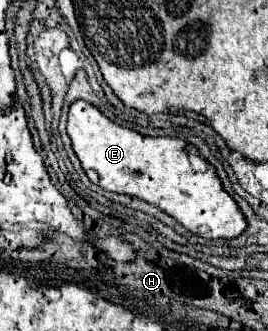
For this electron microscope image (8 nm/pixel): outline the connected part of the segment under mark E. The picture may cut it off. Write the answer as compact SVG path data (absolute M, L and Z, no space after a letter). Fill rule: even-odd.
M74 101L70 105L66 129L88 179L104 191L138 197L156 205L198 237L234 239L246 229L244 215L236 201L222 189L214 169L206 169L204 173L192 171L182 139L142 137L132 129L112 123L88 101Z

